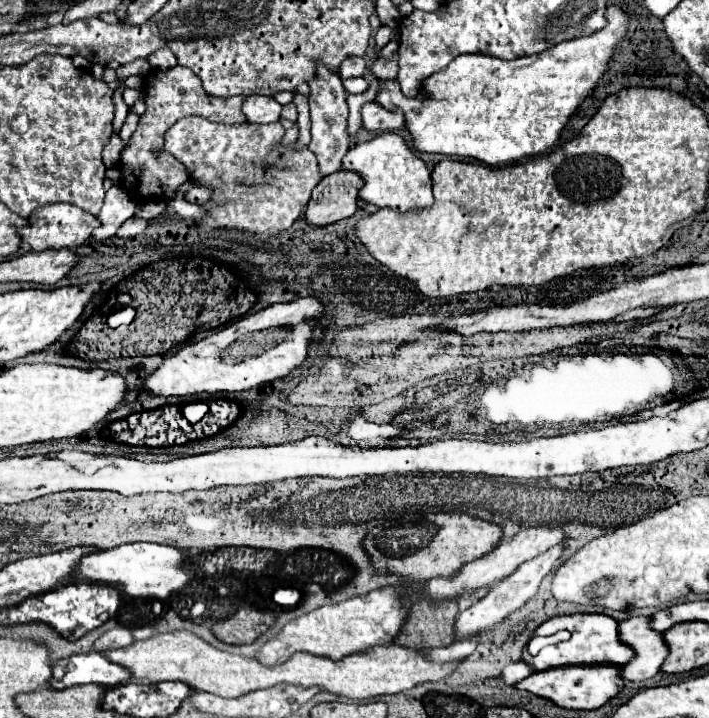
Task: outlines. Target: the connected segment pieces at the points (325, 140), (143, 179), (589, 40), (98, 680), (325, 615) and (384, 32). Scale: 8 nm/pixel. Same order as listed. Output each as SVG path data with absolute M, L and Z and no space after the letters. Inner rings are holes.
M322 63L316 65L316 77L310 85L310 121L312 121L312 139L308 149L314 151L320 165L320 175L326 177L342 169L342 157L350 149L348 135L348 105L346 105L346 89L338 73L332 73Z
M176 65L176 67L166 69L166 71L152 71L146 77L146 93L148 93L146 113L140 117L138 129L134 131L128 147L124 149L124 153L120 157L120 171L124 175L122 185L138 201L142 201L142 199L162 199L164 191L176 191L182 183L188 181L186 167L182 163L178 163L172 155L162 151L164 133L178 119L190 117L190 115L200 115L200 117L206 117L210 121L230 123L230 125L238 125L238 123L246 121L246 117L242 115L242 103L244 103L242 95L234 95L234 97L228 97L228 99L208 95L202 89L198 75L194 75L190 69L186 69L182 65Z
M612 7L612 15L608 17L606 27L590 37L562 41L540 55L518 57L514 61L502 61L490 55L460 55L444 71L424 79L422 95L406 97L402 95L398 81L388 81L380 85L376 101L388 111L400 109L404 113L406 129L412 135L414 149L422 153L470 157L486 165L506 165L530 155L542 155L558 143L560 131L568 123L570 115L594 91L596 83L606 71L614 47L620 43L620 39L626 37L626 31L626 13L618 7Z
M86 653L58 659L58 663L52 663L52 677L48 679L48 687L66 689L84 683L112 687L128 679L130 673L124 667L108 661L100 653Z
M394 587L376 589L376 591L370 591L364 599L354 597L354 599L348 599L346 603L326 605L286 623L278 635L274 635L270 641L266 641L258 649L256 659L262 665L272 667L290 659L290 655L298 651L306 651L318 657L330 657L338 661L346 655L366 651L376 645L392 643L392 639L398 635L400 627L404 625L406 611L408 611L408 603L400 599L398 589Z
M382 25L382 27L376 31L376 35L374 35L374 39L376 39L374 53L376 53L376 55L380 53L380 49L382 49L382 47L386 47L386 45L388 45L388 41L390 41L390 33L392 33L392 29L390 29L390 27L386 27L386 25Z

